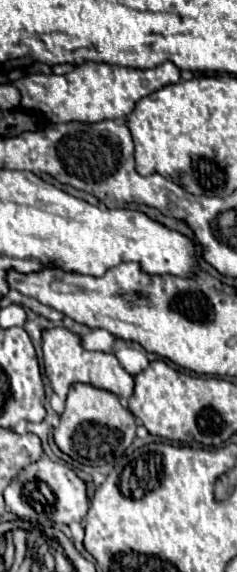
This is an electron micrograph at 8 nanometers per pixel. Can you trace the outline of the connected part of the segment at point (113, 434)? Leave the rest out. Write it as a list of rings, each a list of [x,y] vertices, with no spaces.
[[[72,384],[66,408],[60,414],[60,424],[54,430],[54,440],[58,448],[80,464],[114,464],[118,462],[126,448],[136,436],[136,420],[128,408],[120,404],[120,398],[108,390],[96,388],[92,384]]]

